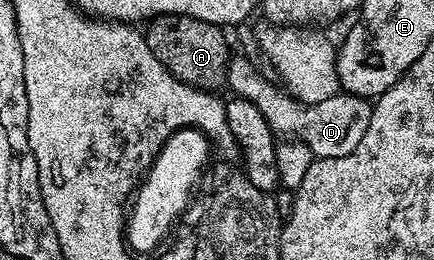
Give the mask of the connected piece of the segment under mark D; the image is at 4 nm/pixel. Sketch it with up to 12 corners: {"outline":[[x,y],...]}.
{"outline":[[232,57],[226,89],[249,100],[272,134],[315,158],[349,156],[372,103],[340,92],[304,105]]}

